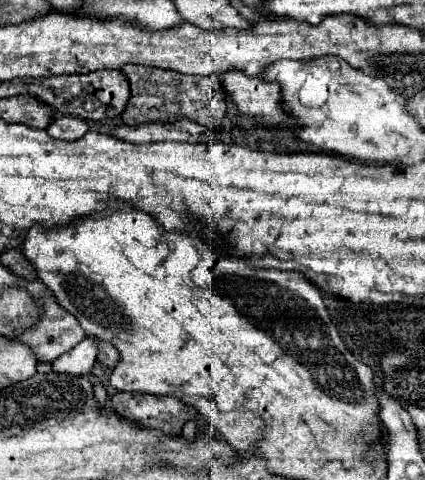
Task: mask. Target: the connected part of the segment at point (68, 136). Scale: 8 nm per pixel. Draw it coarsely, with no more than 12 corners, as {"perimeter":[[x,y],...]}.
{"perimeter":[[72,116],[56,118],[48,130],[58,140],[78,140],[88,124]]}

